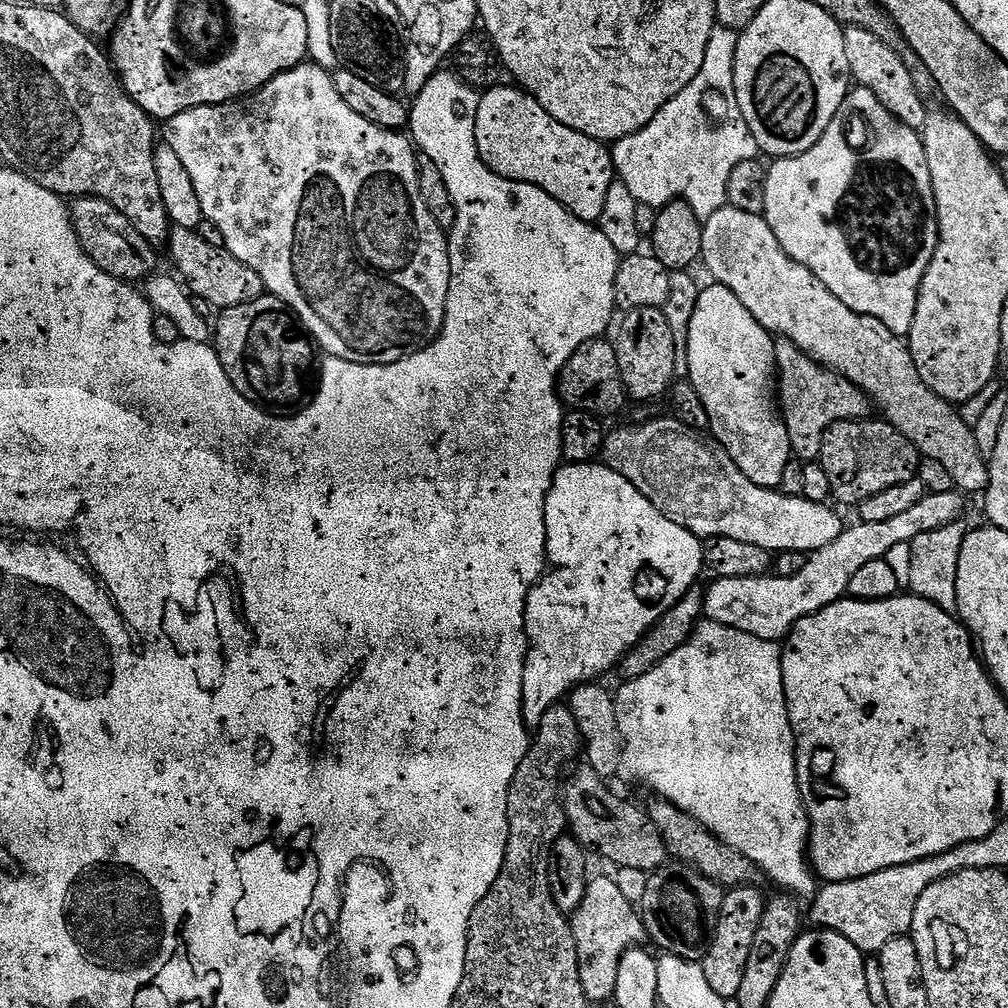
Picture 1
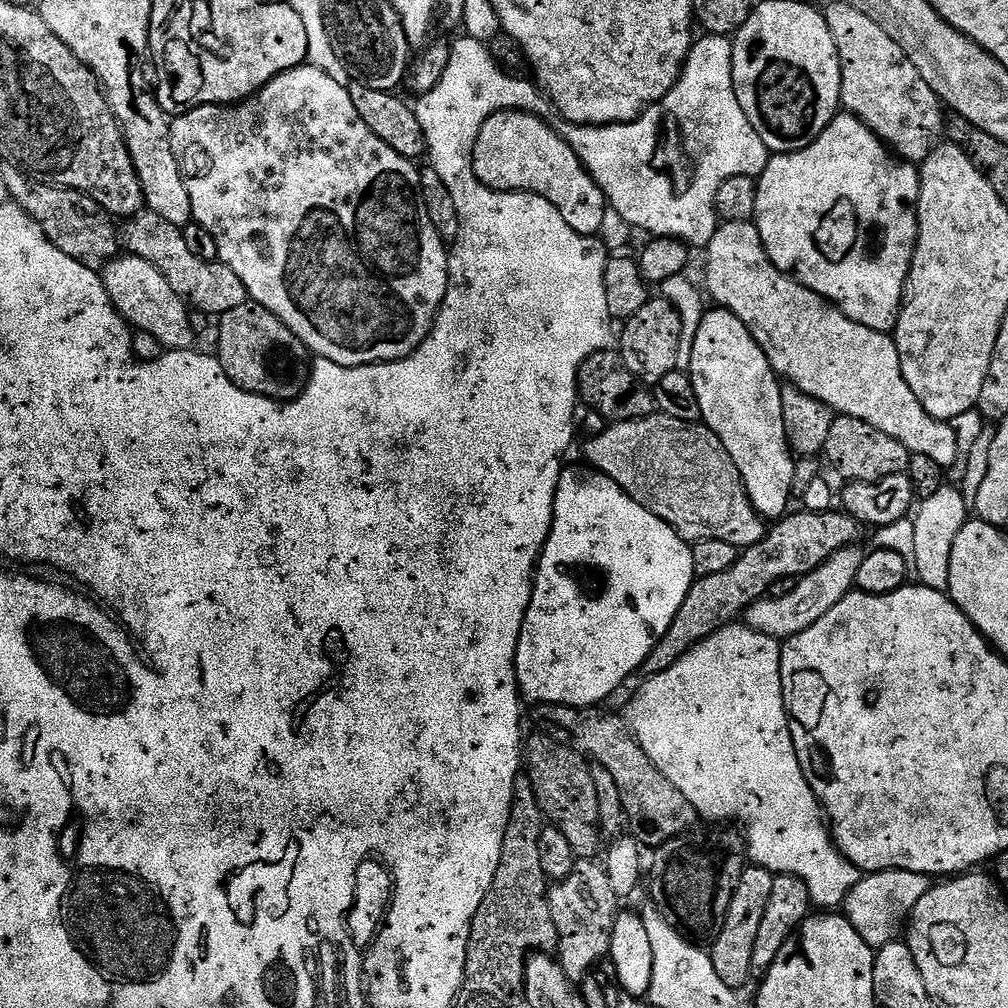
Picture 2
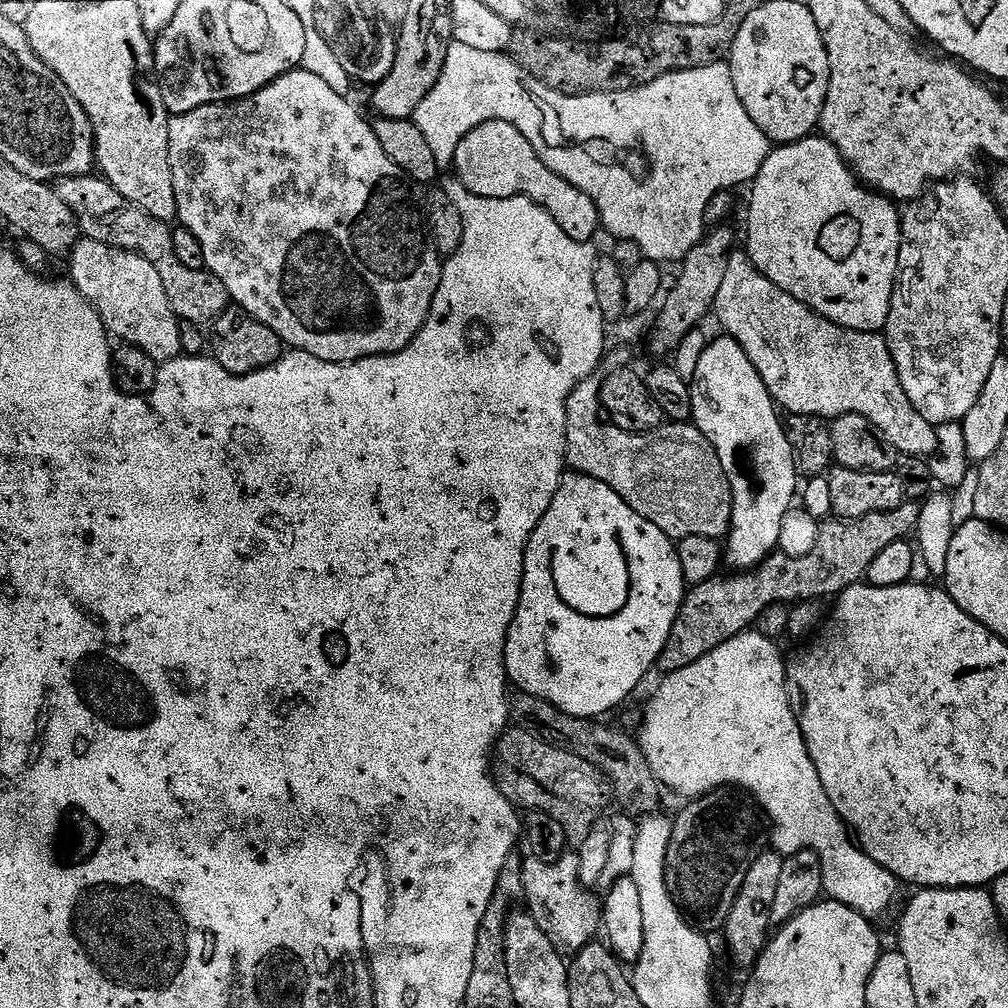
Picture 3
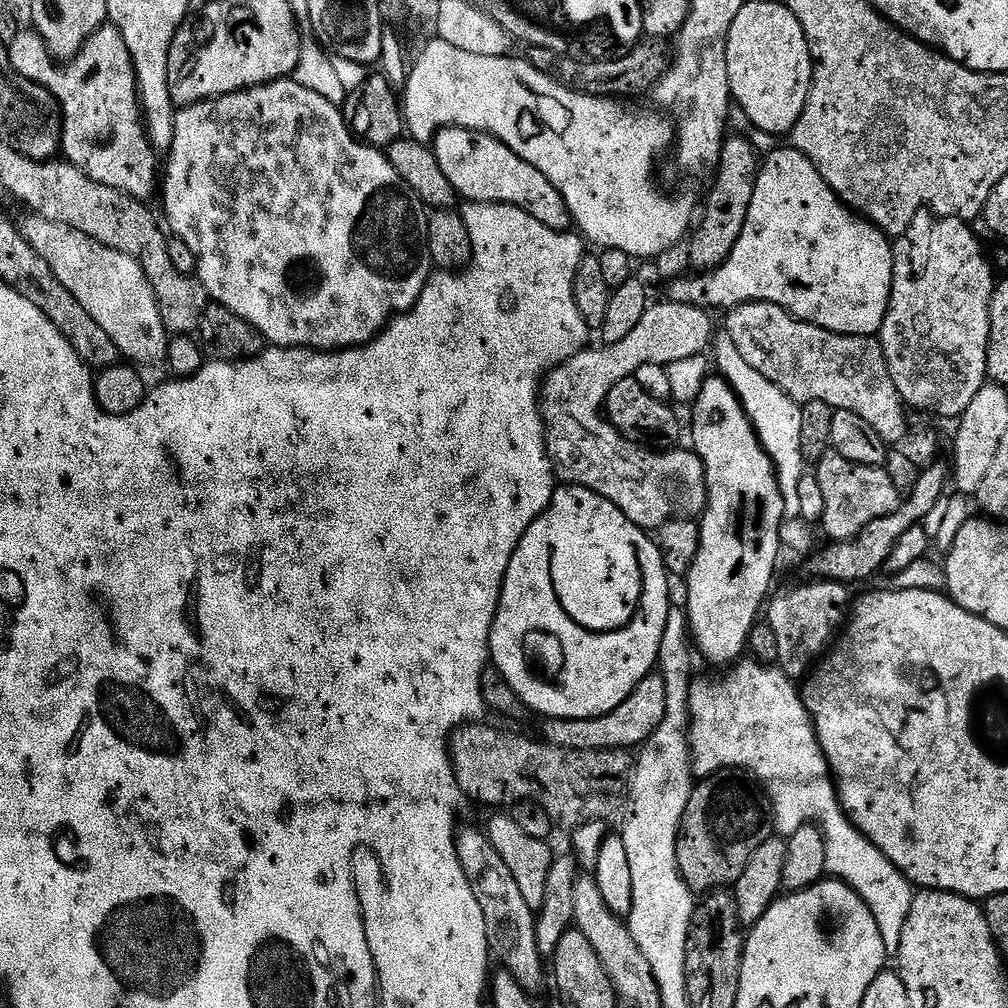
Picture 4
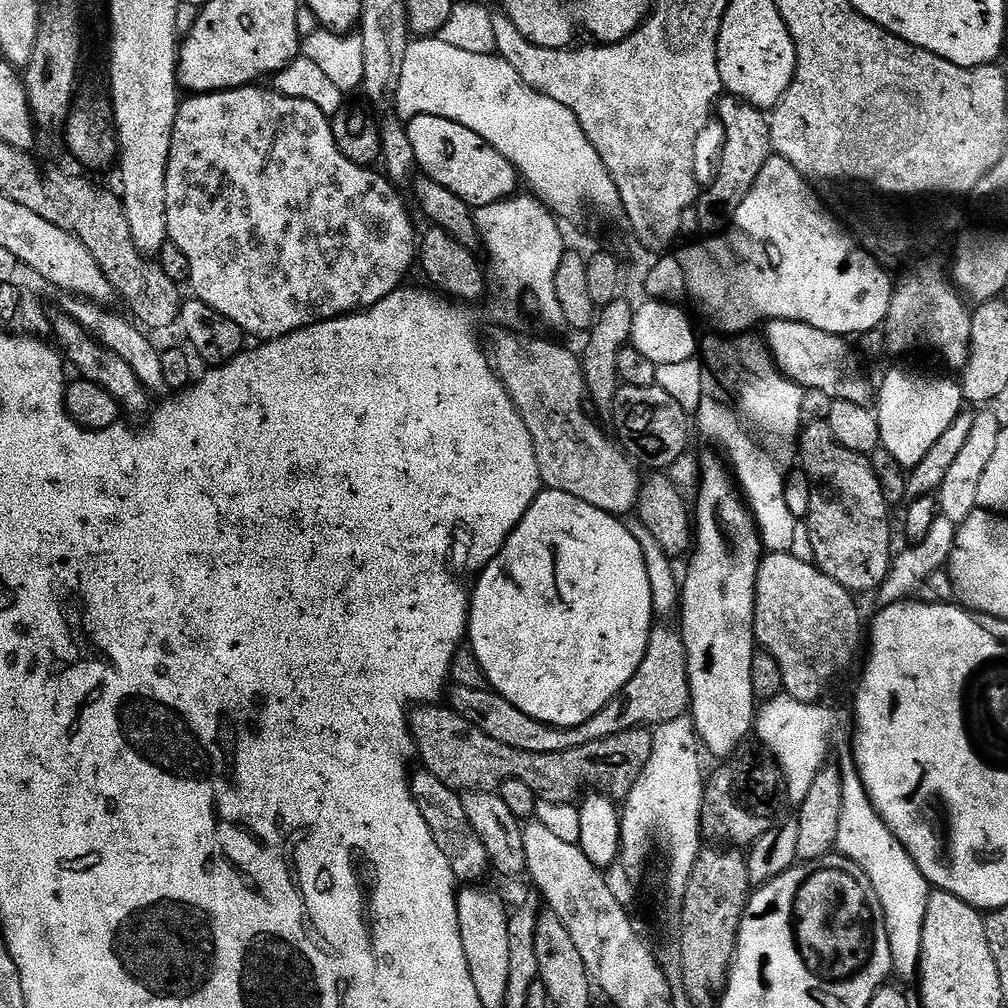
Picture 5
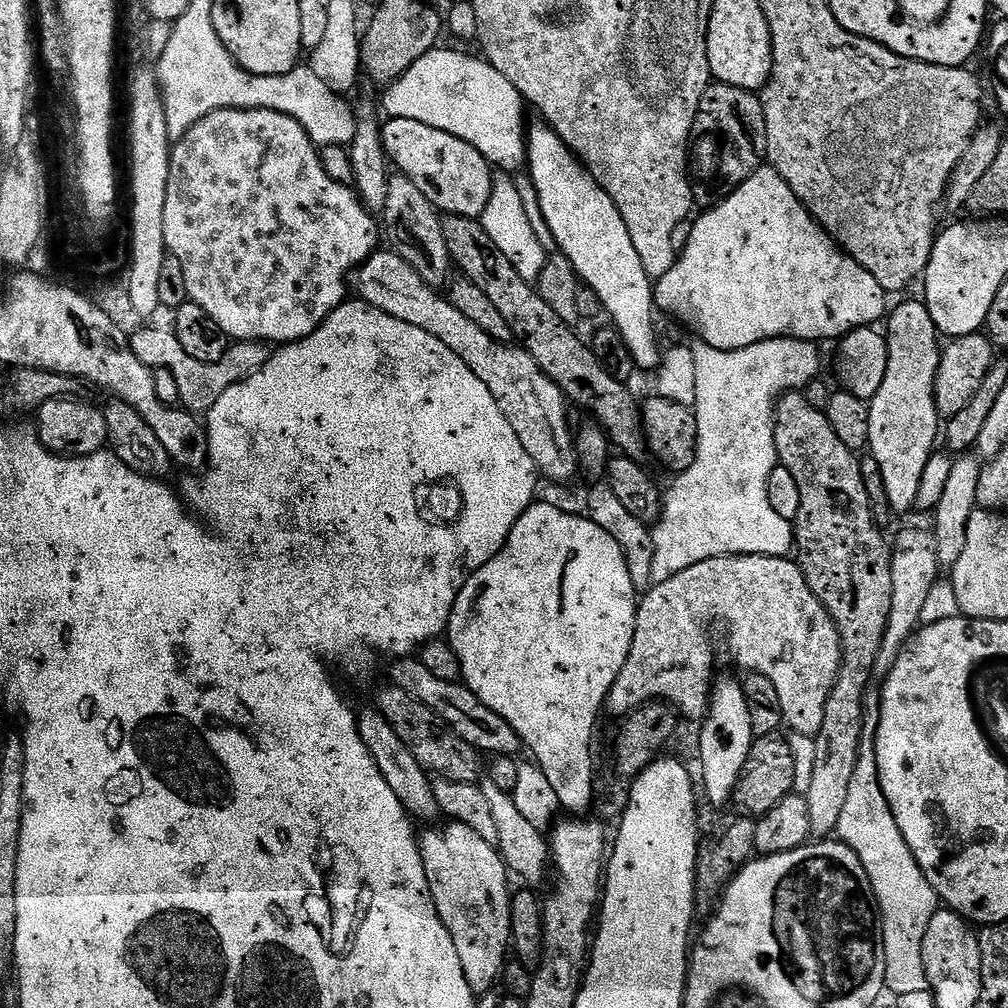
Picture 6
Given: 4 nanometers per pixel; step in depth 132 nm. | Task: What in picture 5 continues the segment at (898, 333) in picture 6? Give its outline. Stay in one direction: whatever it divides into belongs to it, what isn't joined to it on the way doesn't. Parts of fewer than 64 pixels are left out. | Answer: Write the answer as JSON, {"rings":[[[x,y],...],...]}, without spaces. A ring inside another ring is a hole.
{"rings":[[[892,368],[878,384],[874,411],[880,427],[880,442],[905,470],[914,470],[926,458],[930,446],[950,430],[950,422],[958,418],[965,407],[964,390],[959,383],[944,376],[923,376],[920,372],[907,372]]]}

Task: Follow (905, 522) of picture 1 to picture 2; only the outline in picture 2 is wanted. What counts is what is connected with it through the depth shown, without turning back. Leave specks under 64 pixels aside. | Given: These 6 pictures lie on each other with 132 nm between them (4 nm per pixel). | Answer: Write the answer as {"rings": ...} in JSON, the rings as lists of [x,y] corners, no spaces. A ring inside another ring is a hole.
{"rings":[[[860,546],[838,550],[829,560],[822,562],[822,566],[818,566],[810,574],[799,577],[794,590],[787,596],[782,598],[768,596],[751,604],[742,617],[743,623],[762,634],[775,636],[781,642],[806,630],[806,626],[814,626],[814,622],[818,622],[818,618],[822,618],[826,610],[838,606],[838,602],[842,602],[842,598],[846,598],[849,592],[856,588],[858,566],[862,566],[865,555],[865,549],[860,549]]]}

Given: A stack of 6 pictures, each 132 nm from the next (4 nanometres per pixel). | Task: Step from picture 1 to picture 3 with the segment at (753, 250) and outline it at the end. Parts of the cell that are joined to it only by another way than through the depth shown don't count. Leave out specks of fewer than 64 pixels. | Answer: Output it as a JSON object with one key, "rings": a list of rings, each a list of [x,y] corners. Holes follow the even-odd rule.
{"rings":[[[736,250],[728,257],[726,274],[722,277],[722,286],[718,289],[718,298],[714,305],[714,317],[723,331],[733,336],[746,350],[746,358],[754,362],[754,370],[766,382],[772,399],[785,413],[797,416],[819,416],[835,418],[846,414],[858,414],[866,418],[896,448],[897,453],[905,456],[929,457],[937,446],[936,429],[914,406],[898,382],[898,370],[894,358],[888,349],[887,339],[879,332],[855,332],[849,328],[830,322],[825,316],[819,316],[810,310],[798,298],[786,294],[782,286],[774,286],[752,265],[747,251]]]}

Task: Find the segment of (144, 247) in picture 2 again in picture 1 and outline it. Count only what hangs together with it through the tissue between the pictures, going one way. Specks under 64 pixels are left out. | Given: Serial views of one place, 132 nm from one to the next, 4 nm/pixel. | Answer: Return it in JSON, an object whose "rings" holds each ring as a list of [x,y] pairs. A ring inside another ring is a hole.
{"rings":[[[173,227],[166,237],[168,256],[172,259],[175,275],[182,281],[192,296],[204,298],[214,310],[242,306],[265,295],[262,278],[250,266],[238,262],[229,252],[210,246],[197,231],[190,228]]]}

